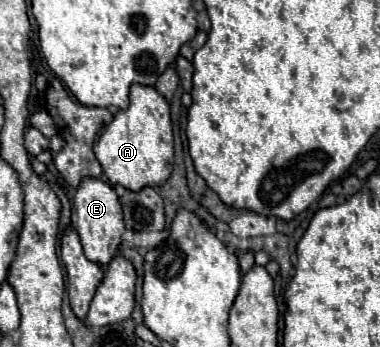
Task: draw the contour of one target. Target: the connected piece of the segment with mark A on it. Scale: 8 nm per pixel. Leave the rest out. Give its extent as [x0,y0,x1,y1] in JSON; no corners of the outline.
[94,85,174,193]

